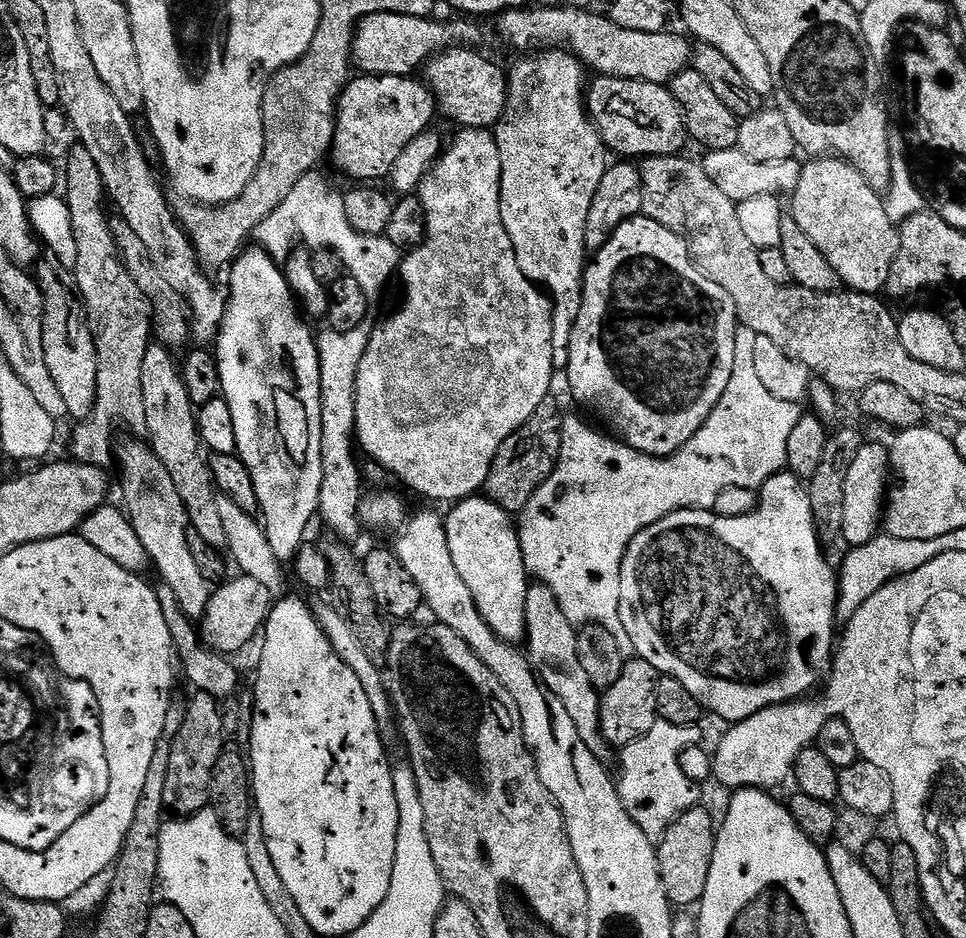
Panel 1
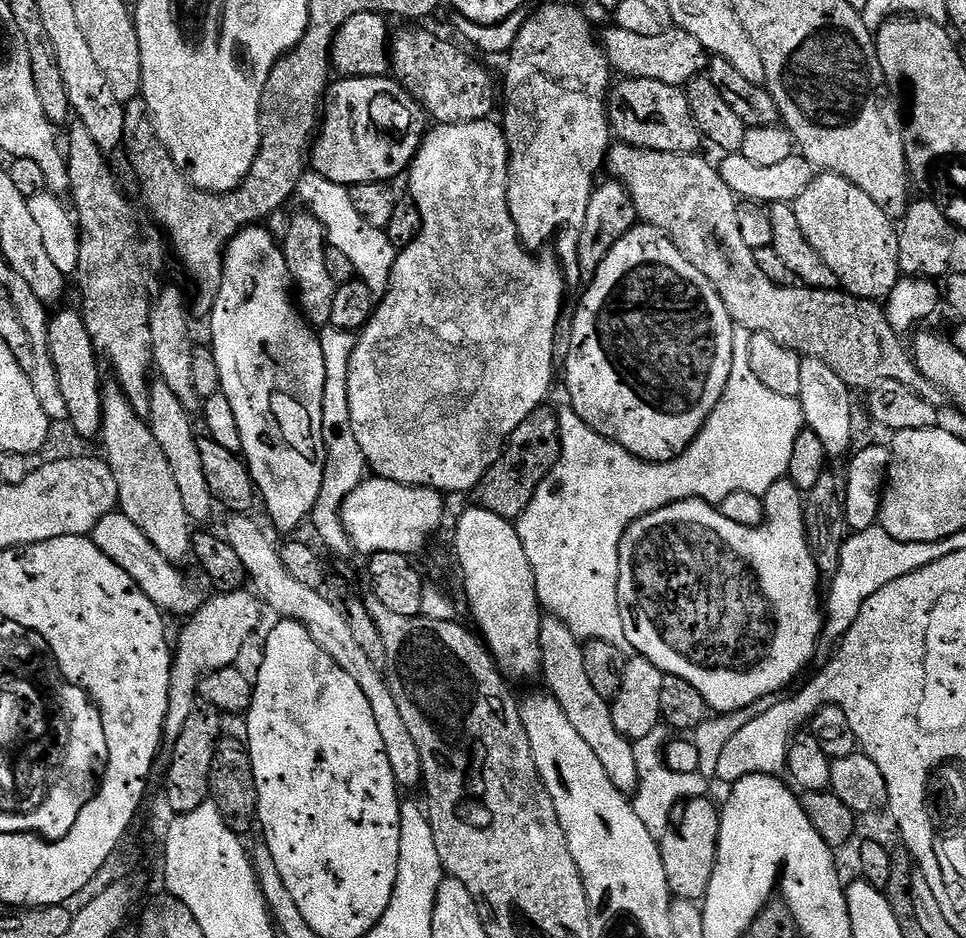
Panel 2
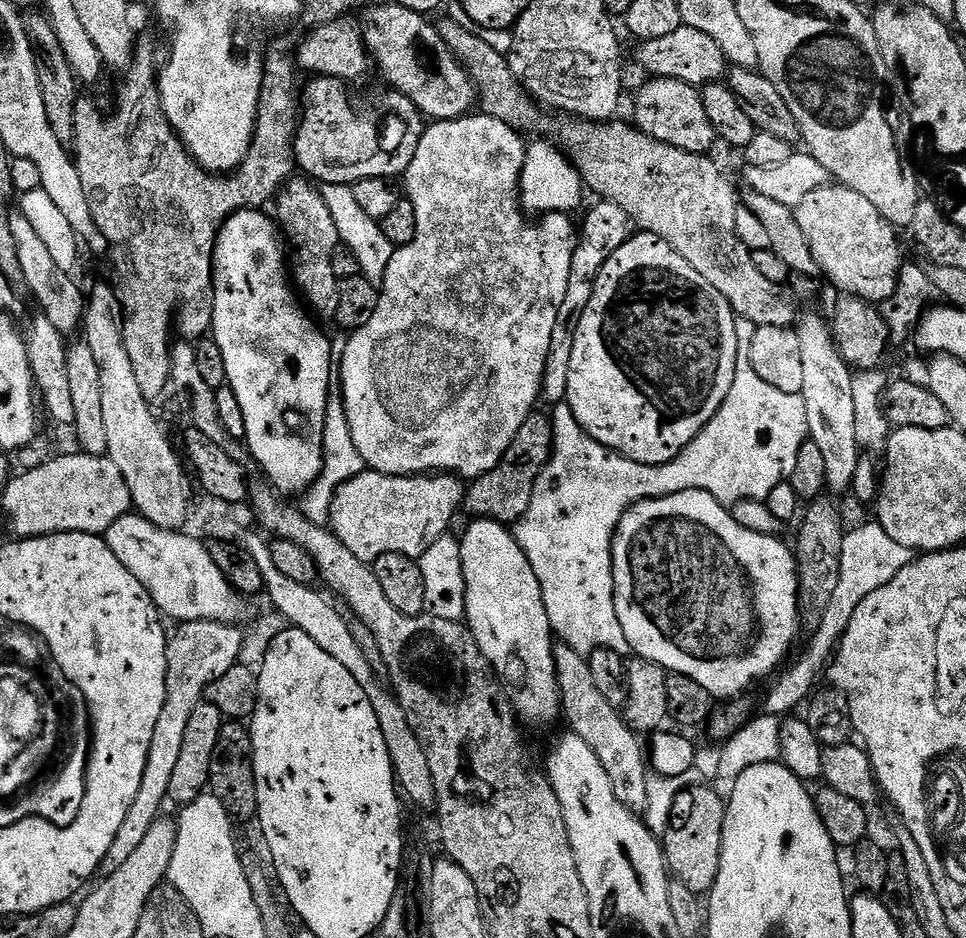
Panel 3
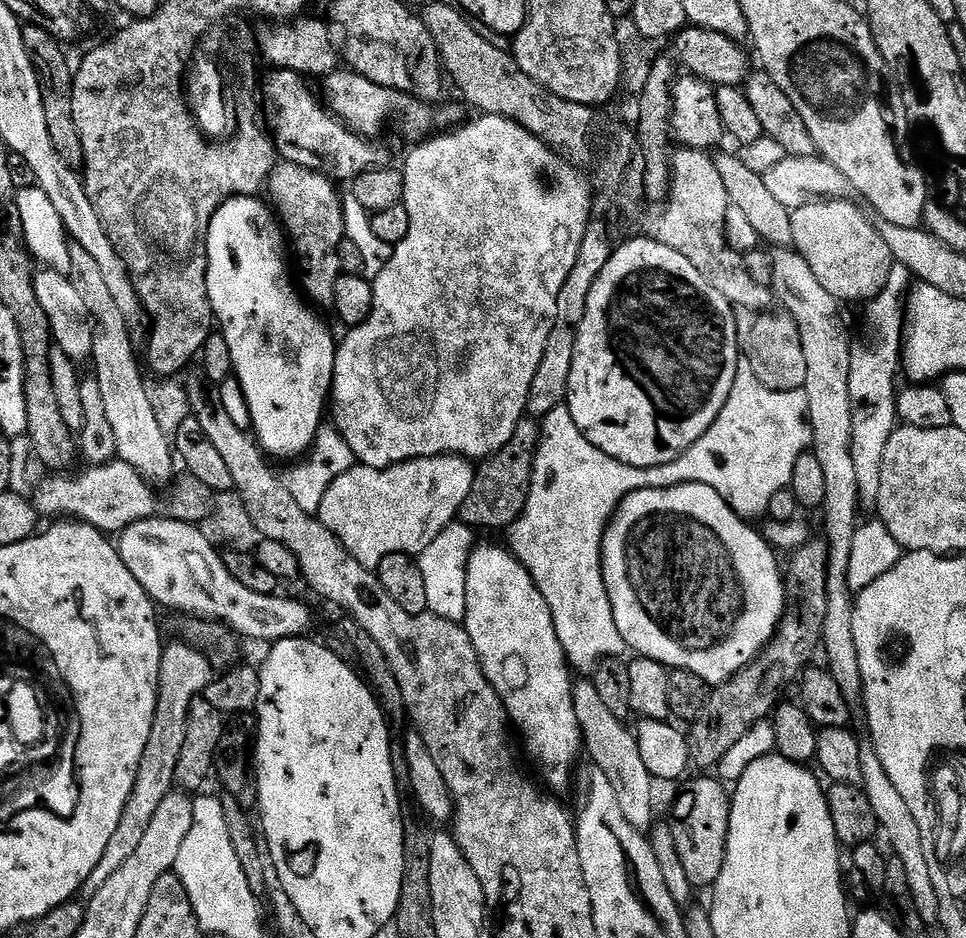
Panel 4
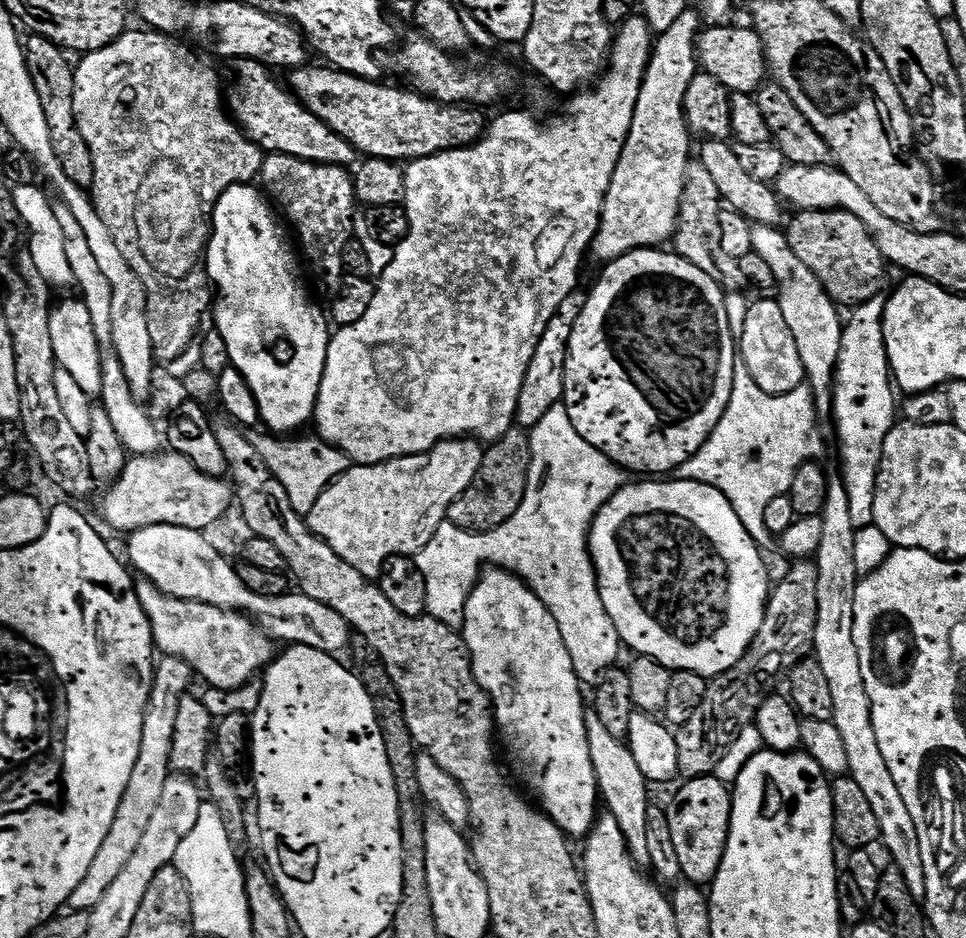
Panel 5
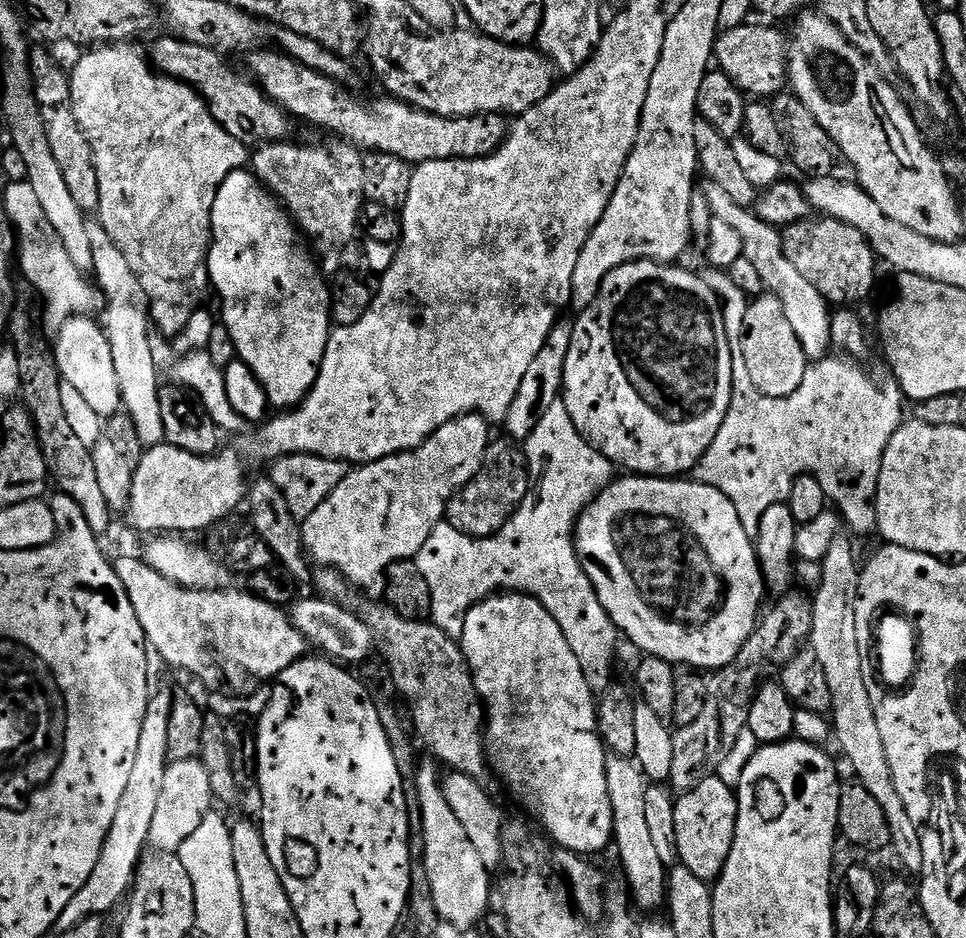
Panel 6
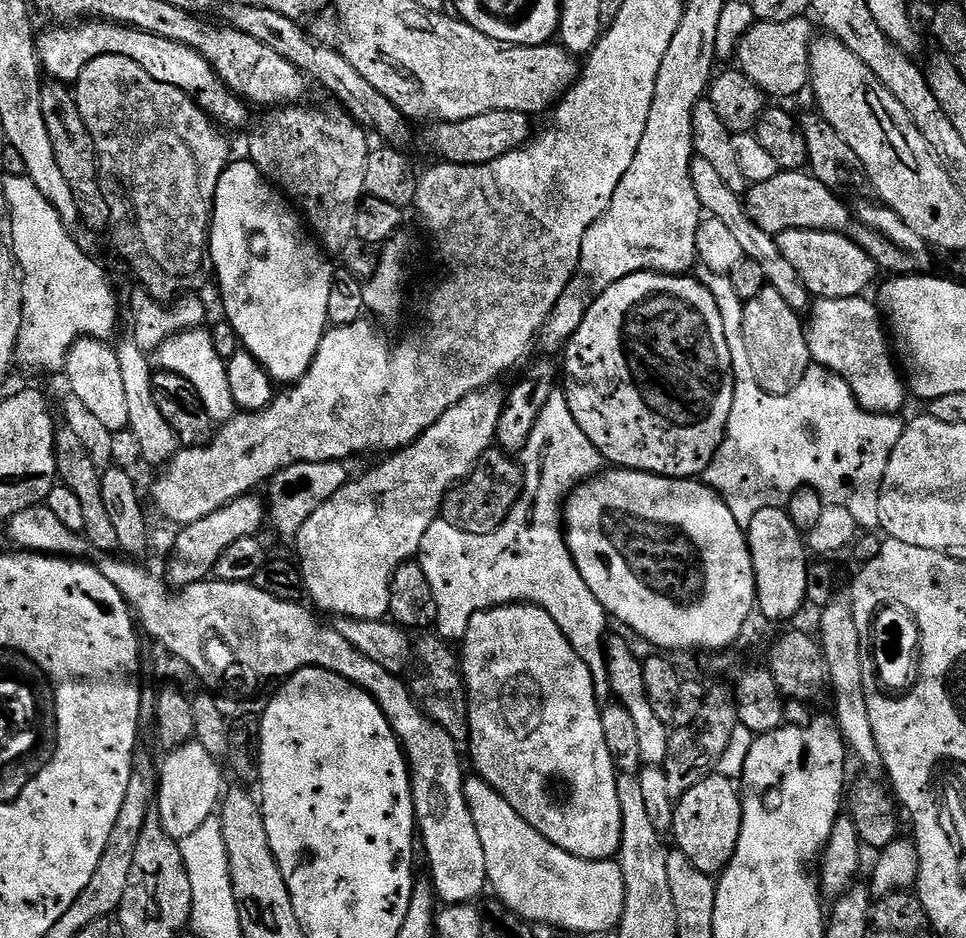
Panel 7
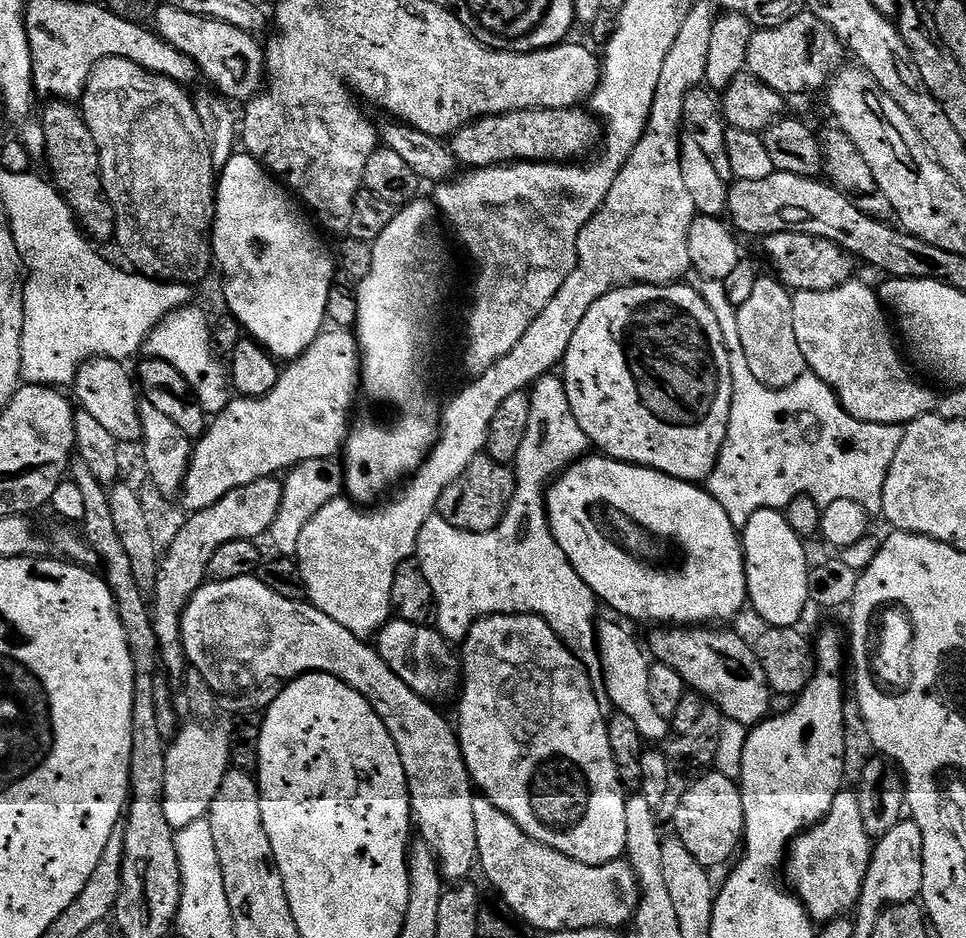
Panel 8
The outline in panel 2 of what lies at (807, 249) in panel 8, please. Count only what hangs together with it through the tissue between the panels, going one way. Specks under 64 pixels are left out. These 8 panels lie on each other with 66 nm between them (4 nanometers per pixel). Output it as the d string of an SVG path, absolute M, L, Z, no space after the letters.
M825 171L813 175L810 186L802 190L794 207L802 234L806 234L806 242L810 242L810 246L818 250L818 258L834 270L837 285L863 300L886 301L902 277L899 268L900 233L893 217L886 215L878 202L862 194L854 182Z

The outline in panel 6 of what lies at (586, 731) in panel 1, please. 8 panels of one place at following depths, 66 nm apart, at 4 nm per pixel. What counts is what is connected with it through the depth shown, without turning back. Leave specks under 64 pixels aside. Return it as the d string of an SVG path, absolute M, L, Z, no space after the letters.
M612 758L608 760L606 766L606 786L610 794L610 802L612 803L612 813L614 814L614 826L612 834L614 837L614 848L620 851L620 864L628 871L628 888L627 891L634 897L635 903L641 904L641 909L652 910L648 908L665 907L668 899L668 874L669 869L662 862L662 858L656 853L654 842L650 835L646 823L646 790L649 788L649 781L643 772L640 771L640 765L632 758Z

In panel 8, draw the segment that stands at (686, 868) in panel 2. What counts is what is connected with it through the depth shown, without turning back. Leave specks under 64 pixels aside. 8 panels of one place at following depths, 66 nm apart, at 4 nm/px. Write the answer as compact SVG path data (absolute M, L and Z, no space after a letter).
M715 770L693 779L690 790L686 790L682 802L678 802L674 823L675 835L679 836L682 846L698 858L703 868L715 870L719 864L726 863L728 859L731 861L744 838L744 811L739 783Z

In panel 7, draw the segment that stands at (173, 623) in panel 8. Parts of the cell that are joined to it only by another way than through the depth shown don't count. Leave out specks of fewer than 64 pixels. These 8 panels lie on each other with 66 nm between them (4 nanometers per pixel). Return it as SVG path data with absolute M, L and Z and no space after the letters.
M256 494L234 498L226 506L214 510L214 514L206 514L206 518L198 518L198 522L183 525L174 543L172 555L166 561L168 576L166 580L173 589L187 588L189 584L198 584L212 576L212 567L218 562L222 550L238 538L256 536L259 528L266 524L266 504Z

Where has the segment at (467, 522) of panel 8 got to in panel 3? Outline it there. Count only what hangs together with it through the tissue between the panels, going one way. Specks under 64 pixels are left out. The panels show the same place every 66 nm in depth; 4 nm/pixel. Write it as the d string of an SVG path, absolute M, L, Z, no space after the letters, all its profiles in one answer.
M540 410L533 411L532 415L526 418L526 422L522 422L522 430L514 434L514 442L510 450L506 450L502 462L498 462L494 470L482 474L467 485L463 511L468 511L469 517L477 520L493 520L505 526L515 525L516 521L526 514L536 480L551 456L552 421L545 413L543 416Z

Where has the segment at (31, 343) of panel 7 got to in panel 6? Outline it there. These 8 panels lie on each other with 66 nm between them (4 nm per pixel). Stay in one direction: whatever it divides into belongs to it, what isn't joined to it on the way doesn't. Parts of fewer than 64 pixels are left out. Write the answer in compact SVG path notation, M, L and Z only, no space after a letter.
M12 182L7 187L2 202L18 237L18 268L24 271L25 278L36 287L37 294L49 304L48 316L53 325L63 324L69 317L77 315L78 310L88 310L84 308L103 309L106 303L104 293L82 270L78 270L78 266L74 266L54 226L46 222L46 214L42 214L34 190L27 182Z

